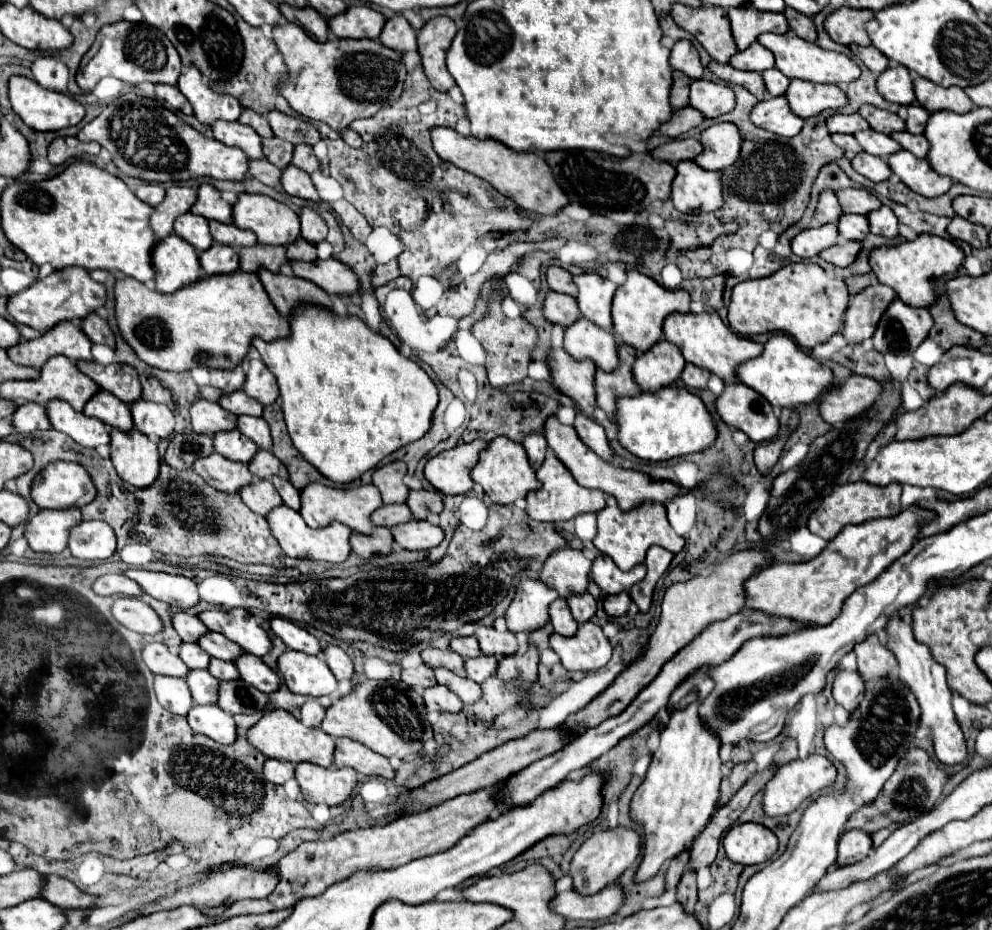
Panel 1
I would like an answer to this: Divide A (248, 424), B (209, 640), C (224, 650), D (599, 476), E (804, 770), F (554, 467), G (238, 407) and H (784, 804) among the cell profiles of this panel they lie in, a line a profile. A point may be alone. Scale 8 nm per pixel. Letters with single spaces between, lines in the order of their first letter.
A
B C
D
E H
F
G

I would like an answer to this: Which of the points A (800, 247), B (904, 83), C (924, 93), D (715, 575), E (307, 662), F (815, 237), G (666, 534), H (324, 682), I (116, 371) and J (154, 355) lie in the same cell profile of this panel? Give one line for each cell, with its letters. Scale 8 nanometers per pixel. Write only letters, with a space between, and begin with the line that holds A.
A F
B
C
D
E H
G
I
J

